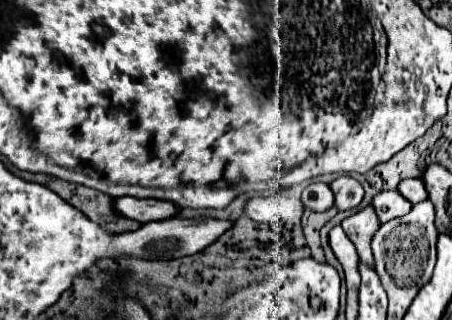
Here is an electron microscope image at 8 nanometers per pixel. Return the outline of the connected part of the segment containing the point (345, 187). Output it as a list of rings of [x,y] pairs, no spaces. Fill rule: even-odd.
[[[342,175],[338,179],[334,179],[330,183],[330,189],[334,193],[334,205],[344,211],[344,209],[354,209],[360,205],[362,197],[364,197],[364,189],[362,185],[350,177],[350,175]]]

